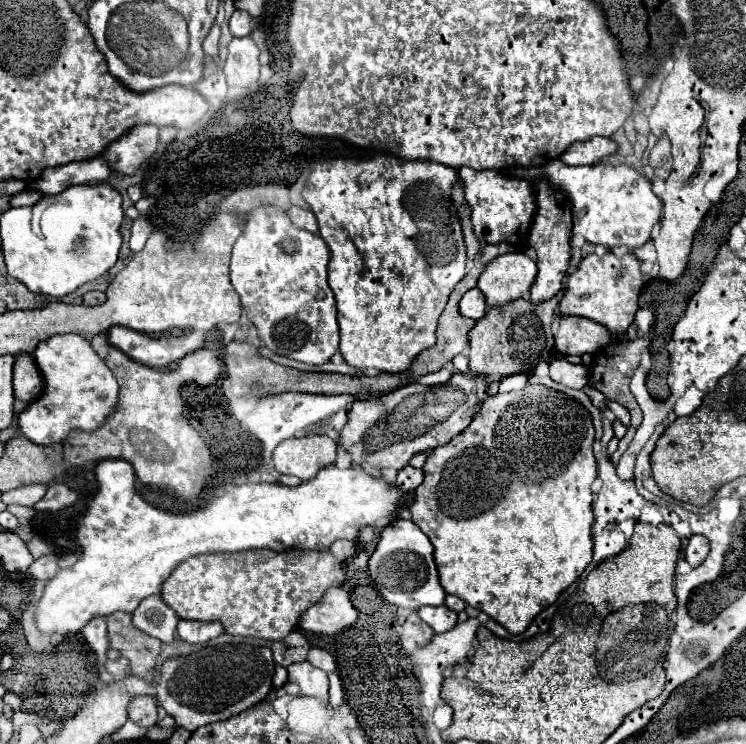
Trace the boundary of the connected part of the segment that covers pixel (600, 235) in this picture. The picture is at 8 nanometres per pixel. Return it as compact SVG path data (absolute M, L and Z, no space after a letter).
M556 159L540 169L510 169L508 175L524 177L536 183L544 177L552 187L568 195L572 203L572 235L582 235L588 243L636 249L650 241L650 231L662 217L662 201L652 193L650 179L628 165L586 165L572 167Z

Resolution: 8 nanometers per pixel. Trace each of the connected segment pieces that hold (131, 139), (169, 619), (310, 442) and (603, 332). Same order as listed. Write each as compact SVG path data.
M140 125L108 145L102 157L110 161L114 171L132 175L140 163L154 155L154 145L158 145L158 127Z
M152 595L144 599L138 609L132 613L134 625L144 633L160 639L162 643L172 643L176 635L178 615L162 601L160 595Z
M306 435L282 441L274 451L274 467L302 481L316 477L322 467L336 461L336 443L328 435Z
M560 317L556 331L556 349L562 355L592 355L610 341L610 331L604 325L584 317Z

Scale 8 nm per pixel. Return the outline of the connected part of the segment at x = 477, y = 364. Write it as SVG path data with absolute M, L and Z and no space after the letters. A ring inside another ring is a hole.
M560 295L544 303L532 303L530 299L516 299L510 305L492 307L470 331L470 355L468 355L470 371L474 371L476 375L502 379L518 373L530 373L540 361L550 363L554 355L552 323L556 319L558 301ZM512 325L514 325L514 353L510 343Z

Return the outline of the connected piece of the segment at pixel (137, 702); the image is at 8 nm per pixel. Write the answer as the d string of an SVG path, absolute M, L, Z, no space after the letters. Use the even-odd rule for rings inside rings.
M136 697L128 707L130 719L140 727L152 727L156 723L156 701L154 697Z

